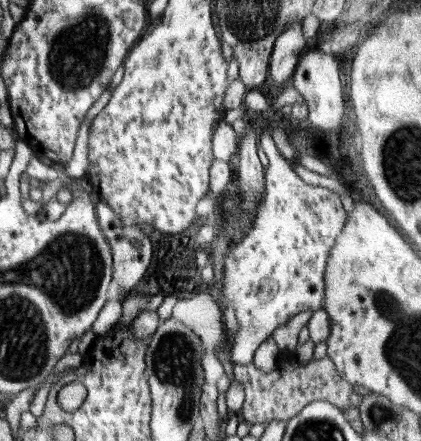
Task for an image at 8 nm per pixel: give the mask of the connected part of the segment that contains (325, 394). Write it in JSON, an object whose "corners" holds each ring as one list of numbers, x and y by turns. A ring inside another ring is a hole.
{"corners":[[281,352,275,367,270,372,262,372,252,363,247,365,233,364,233,376,223,374,217,381,216,387,220,392,226,392,233,382,241,382,245,390,245,401,239,410,242,420,254,425,271,421,283,422,293,418,305,405,313,401,325,401,337,406,341,411,347,408,358,408,364,397,353,391,353,385,341,378,337,373,334,362,325,355,319,360,312,358,307,364,302,364,295,353]]}

